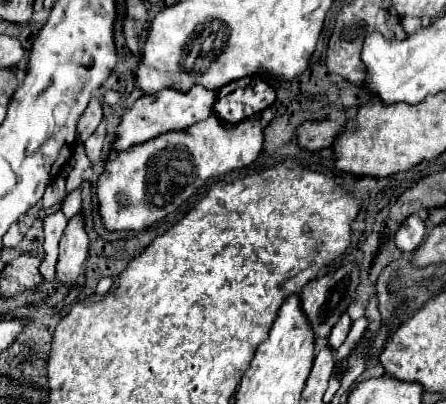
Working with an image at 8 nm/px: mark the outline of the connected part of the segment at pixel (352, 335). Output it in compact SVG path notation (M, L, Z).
M361 317L359 321L353 321L353 327L351 327L351 331L349 331L349 335L347 335L347 339L345 339L345 343L341 345L341 349L335 353L335 361L345 361L347 359L347 355L351 355L351 351L355 349L355 345L361 341L361 337L363 337L363 333L365 333L365 329L367 329L367 319L365 317Z

